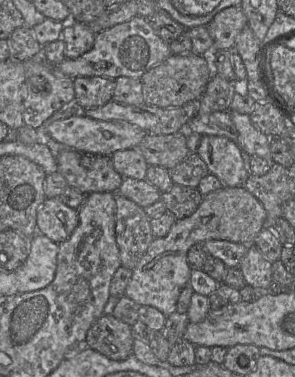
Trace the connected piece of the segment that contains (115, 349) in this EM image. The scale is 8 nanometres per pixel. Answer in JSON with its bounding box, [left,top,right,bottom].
[85,314,133,361]

